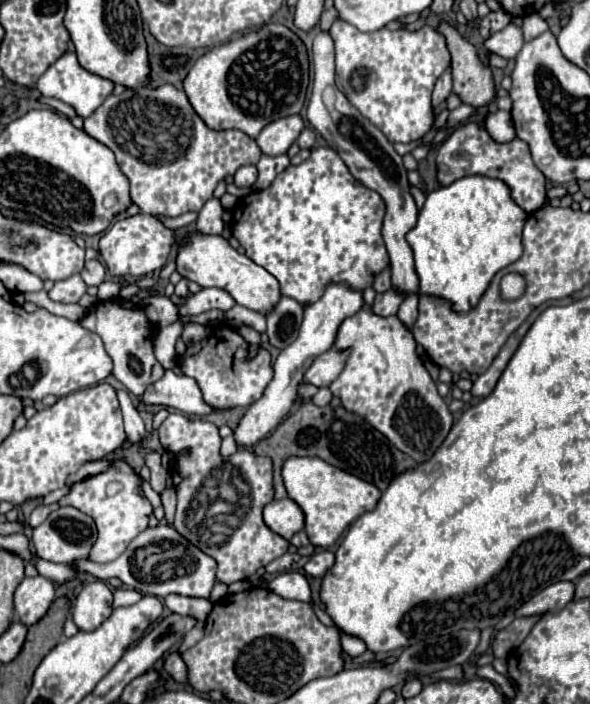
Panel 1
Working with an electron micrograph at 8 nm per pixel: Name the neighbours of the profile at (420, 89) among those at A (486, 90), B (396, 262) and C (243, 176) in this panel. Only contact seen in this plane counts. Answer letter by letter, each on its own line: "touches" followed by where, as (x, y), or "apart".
A: touches (446, 45)
B: touches (346, 97)
C: apart

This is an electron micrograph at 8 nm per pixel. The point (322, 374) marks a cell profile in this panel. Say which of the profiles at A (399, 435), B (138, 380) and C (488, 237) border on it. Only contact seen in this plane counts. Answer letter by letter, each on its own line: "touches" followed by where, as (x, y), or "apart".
A: touches (344, 365)
B: apart
C: apart

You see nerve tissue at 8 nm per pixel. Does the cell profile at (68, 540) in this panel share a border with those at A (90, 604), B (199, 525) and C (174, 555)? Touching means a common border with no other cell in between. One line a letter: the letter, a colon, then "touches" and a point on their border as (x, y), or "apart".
A: apart
B: apart
C: touches (81, 559)

